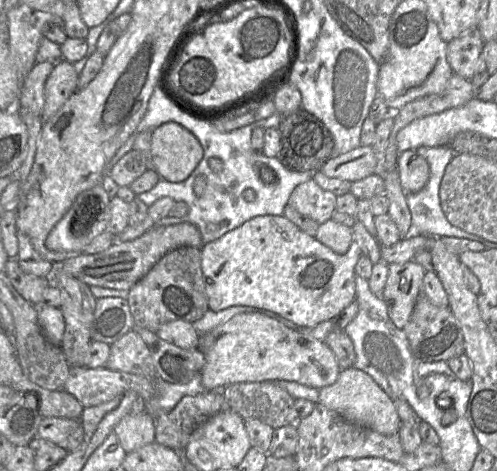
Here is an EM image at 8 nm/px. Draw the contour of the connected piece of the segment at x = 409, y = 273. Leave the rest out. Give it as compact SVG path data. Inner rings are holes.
M413 260L388 266L388 277L381 298L387 305L389 318L401 330L408 323L421 295L425 273L424 268Z

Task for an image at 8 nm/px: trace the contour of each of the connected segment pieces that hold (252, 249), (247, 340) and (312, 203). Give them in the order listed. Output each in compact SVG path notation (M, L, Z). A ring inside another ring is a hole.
M283 215L256 216L220 238L202 245L201 269L208 307L217 312L232 306L251 306L279 315L300 328L314 327L333 319L355 300L354 269L361 255L362 251L354 241L345 254L338 255L301 231Z
M256 312L237 314L199 337L199 349L205 357L205 365L200 372L201 383L207 390L221 390L236 383L261 381L292 381L321 389L334 384L341 371L333 351L324 341L317 340L310 334L301 334L274 318Z
M310 179L293 190L288 204L321 225L332 218L336 210L336 196Z

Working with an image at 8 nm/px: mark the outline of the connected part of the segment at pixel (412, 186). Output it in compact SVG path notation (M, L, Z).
M415 150L399 154L396 163L400 184L406 194L417 193L427 184L429 165Z

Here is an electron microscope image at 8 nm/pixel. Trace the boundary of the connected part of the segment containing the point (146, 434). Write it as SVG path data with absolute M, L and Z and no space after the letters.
M147 412L138 415L129 413L115 426L113 433L126 453L133 452L155 441L153 417Z

